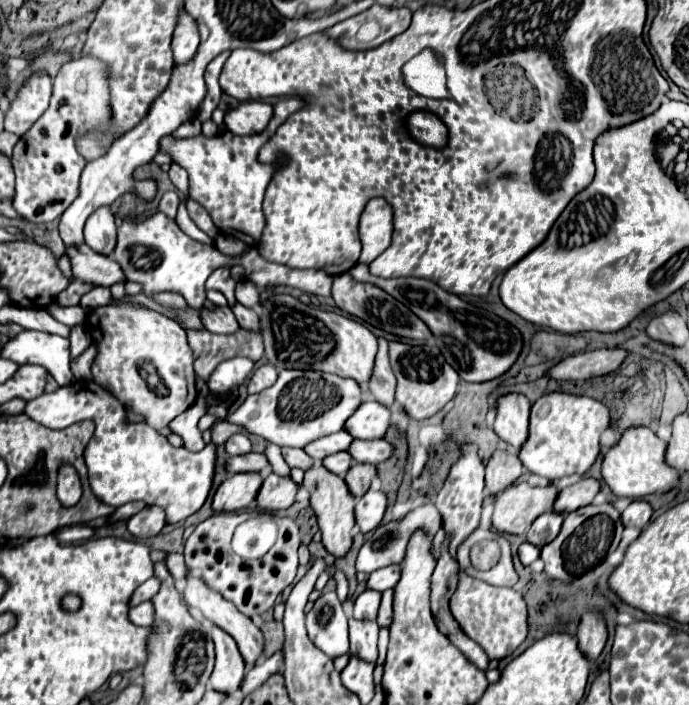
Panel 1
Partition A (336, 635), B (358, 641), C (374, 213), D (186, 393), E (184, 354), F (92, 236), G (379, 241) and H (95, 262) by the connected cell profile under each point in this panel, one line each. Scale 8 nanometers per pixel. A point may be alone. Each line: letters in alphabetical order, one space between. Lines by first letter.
A
B
C G
D E
F
H

